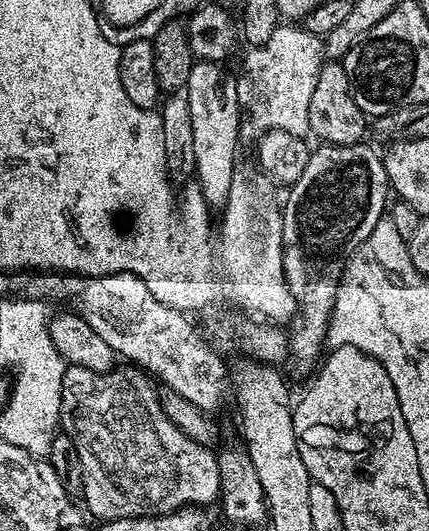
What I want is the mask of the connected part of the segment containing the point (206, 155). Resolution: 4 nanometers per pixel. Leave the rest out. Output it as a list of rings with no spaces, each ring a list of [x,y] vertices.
[[[196,60],[193,70],[189,70],[189,82],[185,89],[185,95],[189,102],[189,112],[193,118],[193,158],[195,159],[194,179],[198,188],[203,191],[203,196],[208,205],[226,205],[231,184],[235,181],[237,169],[235,169],[235,147],[239,144],[241,128],[235,125],[235,120],[223,120],[223,92],[215,92],[215,62],[209,60]]]

